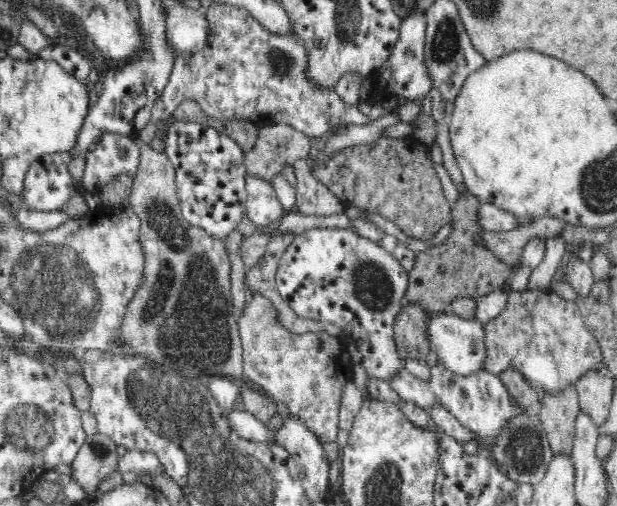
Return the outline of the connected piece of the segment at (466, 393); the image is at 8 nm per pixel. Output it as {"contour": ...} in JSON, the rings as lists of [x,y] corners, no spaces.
{"contour":[[[437,363],[431,373],[428,382],[420,381],[402,368],[387,381],[397,395],[405,401],[416,403],[426,409],[433,405],[445,407],[463,427],[471,432],[471,436],[474,437],[471,443],[477,447],[478,454],[491,457],[493,449],[499,445],[499,436],[508,428],[510,421],[523,414],[509,394],[509,388],[501,381],[501,375],[477,370],[477,373],[471,373],[469,376],[457,376],[440,363]]]}

